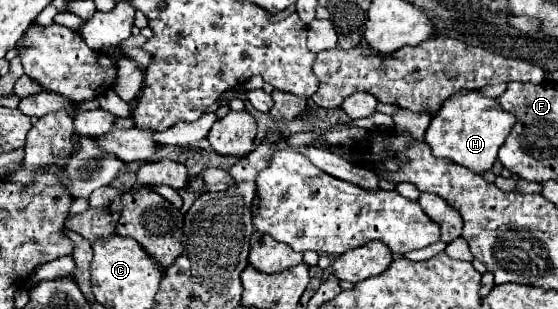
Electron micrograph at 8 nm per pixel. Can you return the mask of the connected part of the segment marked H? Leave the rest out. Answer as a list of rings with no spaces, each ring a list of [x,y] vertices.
[[[460,91],[442,105],[438,115],[426,129],[424,139],[432,147],[434,157],[448,159],[456,165],[470,169],[472,173],[484,175],[484,171],[492,169],[498,149],[502,147],[506,135],[512,131],[514,123],[514,115],[502,111],[496,99],[482,97],[478,91]]]

